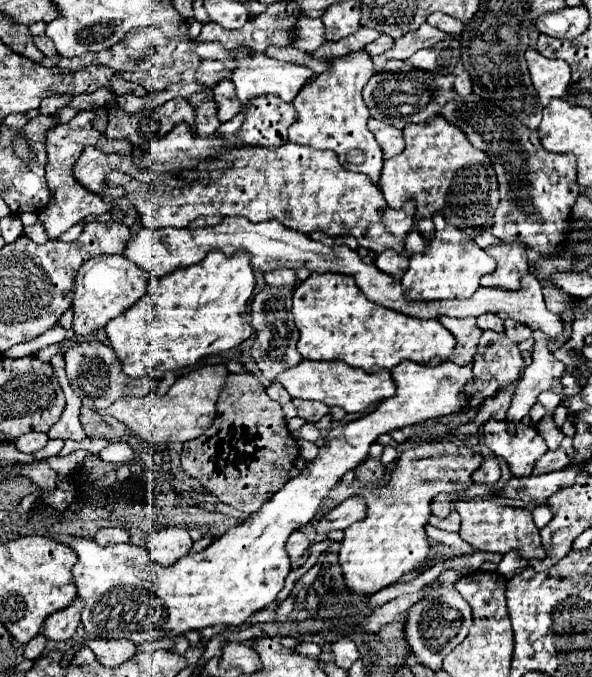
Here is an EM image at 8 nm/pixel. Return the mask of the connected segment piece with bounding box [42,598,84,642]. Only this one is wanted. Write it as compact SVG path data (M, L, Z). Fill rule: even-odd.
M76 598L68 608L52 614L46 622L44 622L44 636L48 636L50 640L56 642L64 642L70 640L80 624L80 614L84 608L84 600Z

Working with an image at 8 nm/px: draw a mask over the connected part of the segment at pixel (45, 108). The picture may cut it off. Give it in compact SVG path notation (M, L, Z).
M68 94L48 96L48 98L44 98L42 104L40 104L40 112L42 112L42 114L52 114L52 112L64 108L64 104L68 104L68 102L70 102L70 96L68 96Z

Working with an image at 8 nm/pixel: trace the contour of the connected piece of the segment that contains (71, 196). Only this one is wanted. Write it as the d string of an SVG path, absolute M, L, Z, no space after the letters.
M78 112L68 124L60 124L56 128L52 128L46 134L46 154L48 154L48 162L46 162L46 182L52 194L52 200L48 202L48 206L44 208L42 214L38 214L38 220L42 222L46 236L50 240L56 240L62 232L66 232L70 226L82 222L86 216L92 214L104 214L110 212L110 202L104 202L100 196L92 194L92 192L84 192L80 188L80 184L76 184L76 180L72 180L72 164L78 160L78 156L87 146L96 146L102 152L114 152L114 154L132 154L134 148L128 140L108 140L104 134L96 132L92 128L92 120L94 120L94 112Z

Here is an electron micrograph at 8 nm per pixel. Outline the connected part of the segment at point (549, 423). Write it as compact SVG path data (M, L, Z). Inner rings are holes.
M546 414L544 420L540 424L536 424L536 432L546 440L546 444L548 444L550 450L556 450L560 446L562 438L564 438L562 430L552 420L552 414Z

